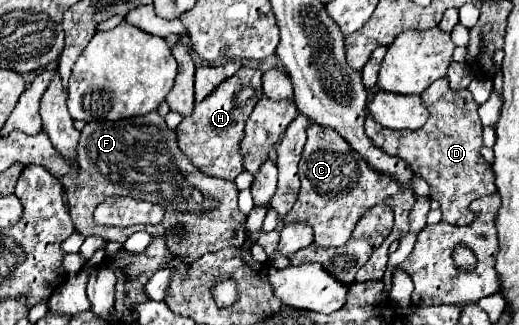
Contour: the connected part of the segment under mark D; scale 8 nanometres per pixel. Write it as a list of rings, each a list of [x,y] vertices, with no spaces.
[[[447,78],[433,82],[421,94],[431,116],[427,124],[415,132],[411,130],[387,130],[371,120],[371,114],[365,116],[367,136],[391,156],[403,158],[415,174],[419,174],[431,186],[429,198],[441,204],[443,222],[453,226],[469,224],[471,210],[469,204],[477,198],[489,196],[495,192],[495,174],[479,154],[483,146],[481,138],[481,120],[477,116],[479,104],[473,100],[469,90],[451,90]]]

